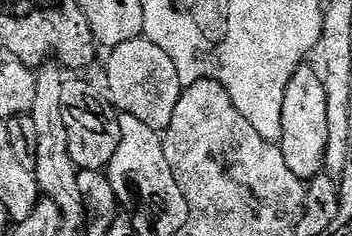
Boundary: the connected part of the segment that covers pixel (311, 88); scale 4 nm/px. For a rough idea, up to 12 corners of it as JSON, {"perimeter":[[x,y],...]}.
{"perimeter":[[297,68],[285,88],[281,149],[293,176],[324,173],[323,75]]}

